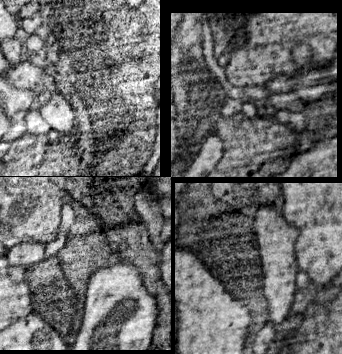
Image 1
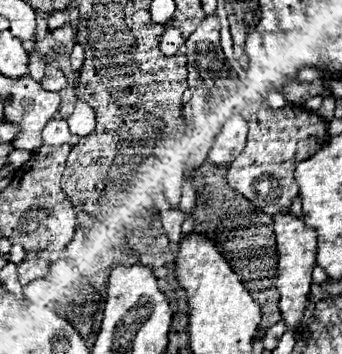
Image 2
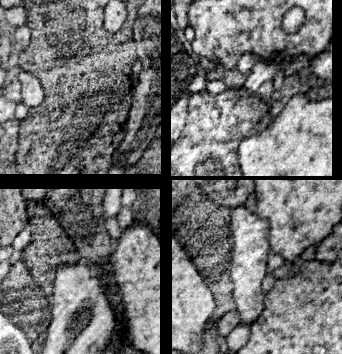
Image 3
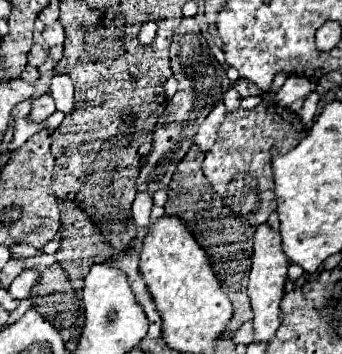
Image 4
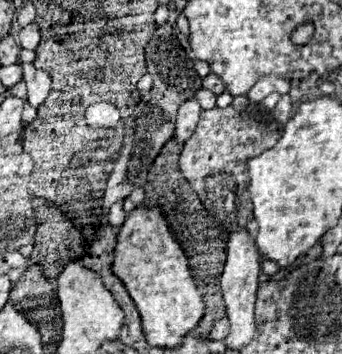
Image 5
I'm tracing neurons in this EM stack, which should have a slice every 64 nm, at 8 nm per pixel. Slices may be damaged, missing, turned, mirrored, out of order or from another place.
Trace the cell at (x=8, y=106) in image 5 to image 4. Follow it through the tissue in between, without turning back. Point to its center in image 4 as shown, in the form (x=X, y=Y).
(x=42, y=107)

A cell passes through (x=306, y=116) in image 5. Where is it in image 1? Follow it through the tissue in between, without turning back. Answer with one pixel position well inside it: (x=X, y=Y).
(x=333, y=193)

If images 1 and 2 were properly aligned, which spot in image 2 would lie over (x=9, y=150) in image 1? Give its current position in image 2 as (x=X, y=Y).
(x=34, y=158)

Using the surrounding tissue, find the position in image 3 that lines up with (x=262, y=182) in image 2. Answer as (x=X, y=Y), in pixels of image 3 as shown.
(x=205, y=166)

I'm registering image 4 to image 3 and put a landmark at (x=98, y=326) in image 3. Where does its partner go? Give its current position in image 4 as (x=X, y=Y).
(x=131, y=327)

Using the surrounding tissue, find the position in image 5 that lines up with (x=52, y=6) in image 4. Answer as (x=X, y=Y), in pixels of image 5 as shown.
(x=27, y=6)

